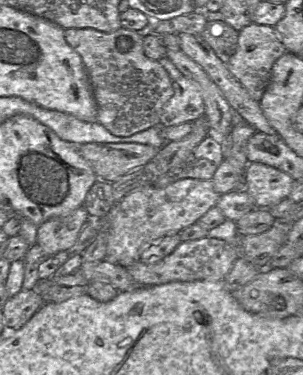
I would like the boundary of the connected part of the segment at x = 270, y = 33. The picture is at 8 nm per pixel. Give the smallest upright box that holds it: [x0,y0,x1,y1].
[227,23,286,101]

